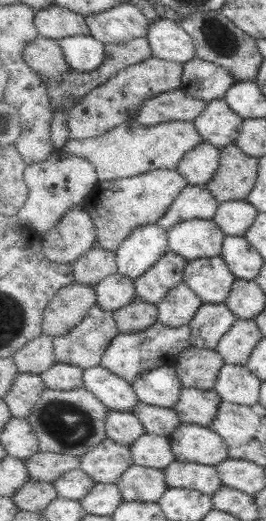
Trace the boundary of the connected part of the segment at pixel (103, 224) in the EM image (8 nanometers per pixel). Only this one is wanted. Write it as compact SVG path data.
M156 169L135 177L100 181L83 202L83 207L96 223L97 244L111 252L117 252L131 236L135 228L158 224L169 211L177 196L188 187L188 178L177 169Z

